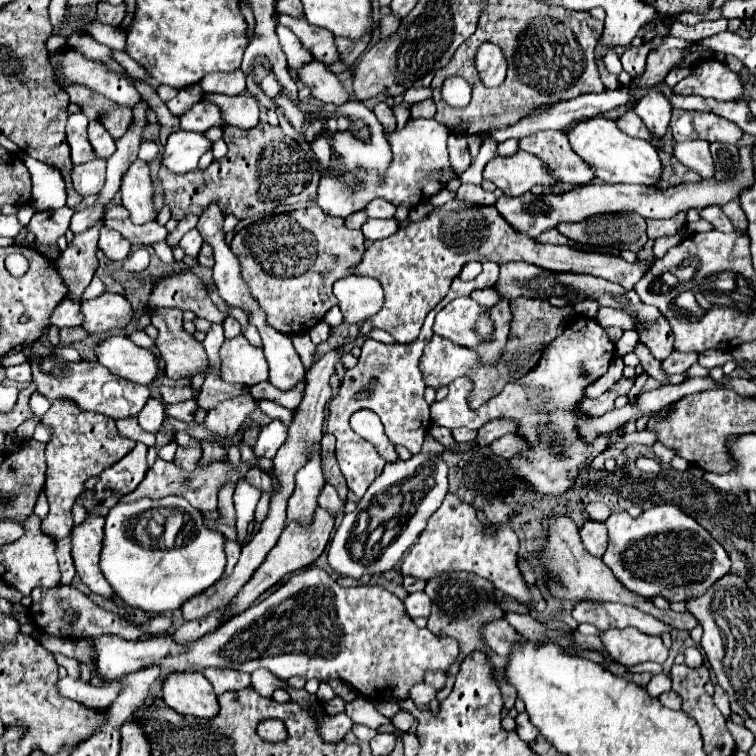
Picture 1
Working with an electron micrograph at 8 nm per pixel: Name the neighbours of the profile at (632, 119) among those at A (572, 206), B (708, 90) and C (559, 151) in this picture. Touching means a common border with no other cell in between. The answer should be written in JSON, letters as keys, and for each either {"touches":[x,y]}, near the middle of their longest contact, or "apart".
{"A":"apart","B":"apart","C":"apart"}

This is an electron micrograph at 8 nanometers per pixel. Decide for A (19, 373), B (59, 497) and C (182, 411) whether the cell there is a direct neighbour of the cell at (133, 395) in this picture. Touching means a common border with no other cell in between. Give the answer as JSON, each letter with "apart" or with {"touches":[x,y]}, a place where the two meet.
{"A":{"touches":[31,371]},"B":{"touches":[84,410]},"C":"apart"}

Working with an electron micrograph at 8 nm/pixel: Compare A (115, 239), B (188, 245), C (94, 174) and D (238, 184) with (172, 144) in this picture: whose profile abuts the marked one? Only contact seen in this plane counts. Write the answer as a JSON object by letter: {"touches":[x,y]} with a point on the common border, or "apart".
{"A":"apart","B":"apart","C":"apart","D":{"touches":[178,173]}}

